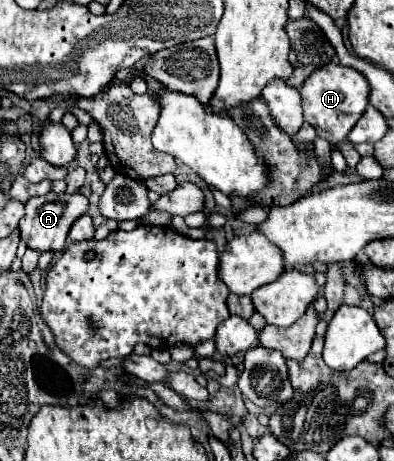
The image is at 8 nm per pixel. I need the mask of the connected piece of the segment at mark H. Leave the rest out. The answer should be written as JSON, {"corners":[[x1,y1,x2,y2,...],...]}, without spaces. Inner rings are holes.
{"corners":[[327,64,317,68,301,86,301,106,303,106,303,118,309,122,319,138,329,140,331,144,341,144,351,128,357,124,361,114,367,108,367,80,363,74,359,74,355,68,341,66,341,64]]}

